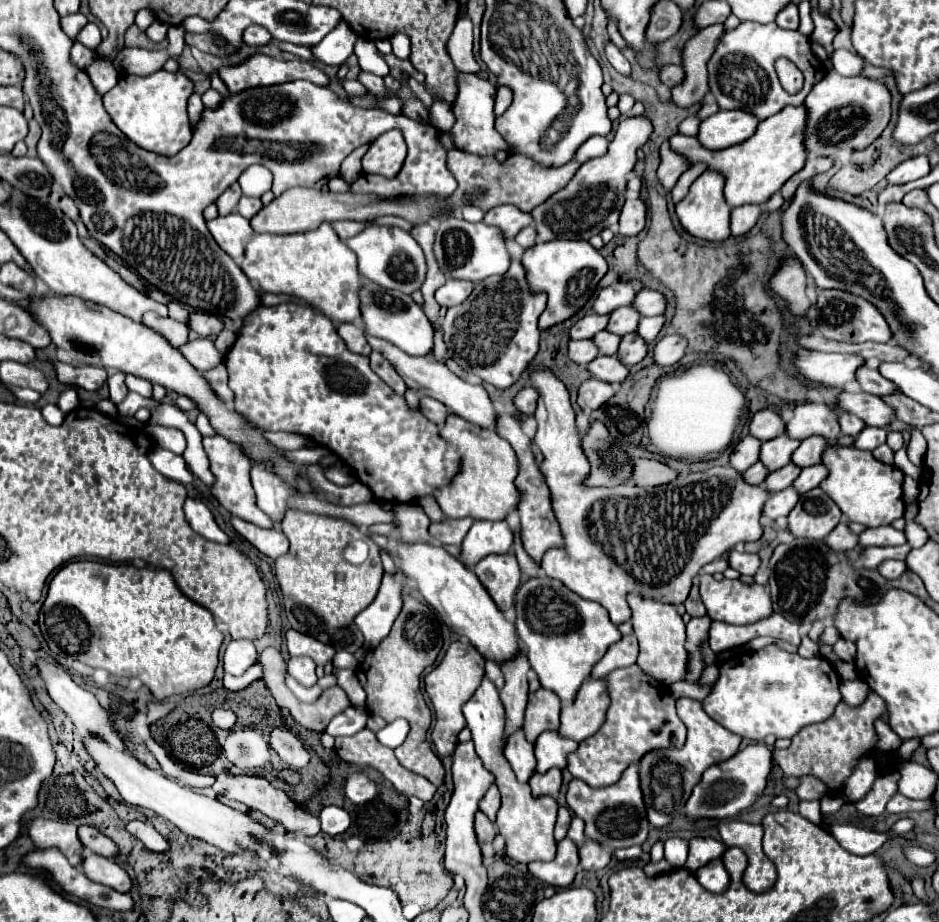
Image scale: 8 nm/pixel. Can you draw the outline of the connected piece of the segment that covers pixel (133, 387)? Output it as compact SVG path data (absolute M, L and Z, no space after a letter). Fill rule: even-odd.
M132 374L126 376L126 386L130 392L145 392L145 394L140 394L146 398L152 398L152 384L148 380L142 380L142 378L136 378ZM147 392L147 393L146 393Z

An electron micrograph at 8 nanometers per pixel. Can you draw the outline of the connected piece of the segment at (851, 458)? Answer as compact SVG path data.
M826 446L826 454L822 454L822 464L828 468L826 480L820 482L820 488L838 504L840 510L852 522L860 522L866 528L878 528L892 524L896 518L904 514L902 500L902 478L904 474L888 464L878 462L872 452L856 450L854 446Z

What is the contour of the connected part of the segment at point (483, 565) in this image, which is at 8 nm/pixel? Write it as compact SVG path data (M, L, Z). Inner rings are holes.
M492 554L474 566L474 574L502 612L514 606L514 592L520 586L520 568L516 556Z

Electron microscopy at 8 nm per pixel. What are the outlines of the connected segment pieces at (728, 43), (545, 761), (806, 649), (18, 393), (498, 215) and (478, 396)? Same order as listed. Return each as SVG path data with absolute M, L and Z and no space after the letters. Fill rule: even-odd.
M740 22L734 30L728 30L718 42L712 58L708 60L708 86L710 94L716 98L722 110L744 110L764 120L786 106L800 106L814 84L826 76L824 64L814 56L810 40L796 30L782 30L774 22ZM778 58L788 58L804 74L804 88L798 94L788 94L776 76L774 62Z
M544 732L536 740L534 748L536 748L536 760L538 760L536 770L546 774L546 770L550 768L564 770L568 766L568 754L572 754L578 748L578 744L568 738L560 738L558 732Z
M804 634L804 636L802 636L802 644L800 644L800 648L798 648L798 654L804 656L804 658L812 658L812 656L818 654L818 646Z
M10 388L10 390L14 392L17 401L22 404L35 404L41 397L40 393L28 388Z
M502 204L502 206L496 206L490 212L486 212L484 222L488 226L498 226L502 230L502 238L512 240L522 228L532 224L532 216L530 214L522 214L512 204Z
M366 335L367 342L372 350L378 350L382 352L396 368L396 372L404 378L406 386L414 388L420 396L430 396L434 400L440 400L444 406L448 406L454 414L458 414L460 418L466 418L468 422L476 424L476 426L482 426L482 428L490 428L494 430L496 428L496 420L498 420L498 412L494 410L486 390L482 386L472 386L468 382L464 382L460 376L452 374L442 362L436 362L436 360L428 360L428 358L416 358L416 356L408 356L406 352L398 350L394 344L386 342L386 340L380 340L380 338L374 338L374 336Z

